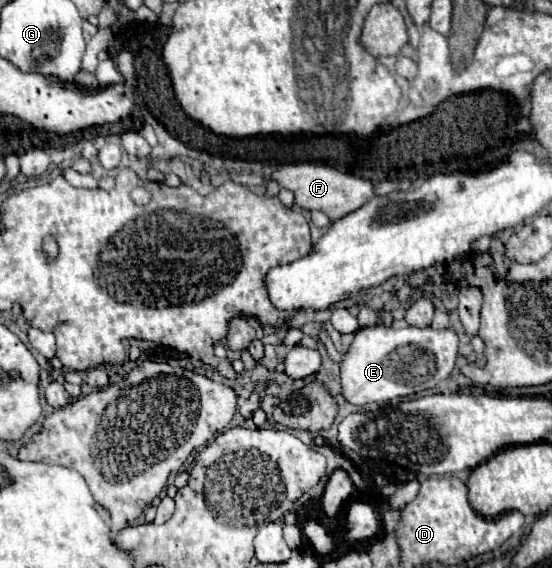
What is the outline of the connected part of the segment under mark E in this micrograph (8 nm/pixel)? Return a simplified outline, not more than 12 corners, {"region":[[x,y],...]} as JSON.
{"region":[[361,328],[341,360],[351,404],[393,402],[451,374],[457,334]]}

